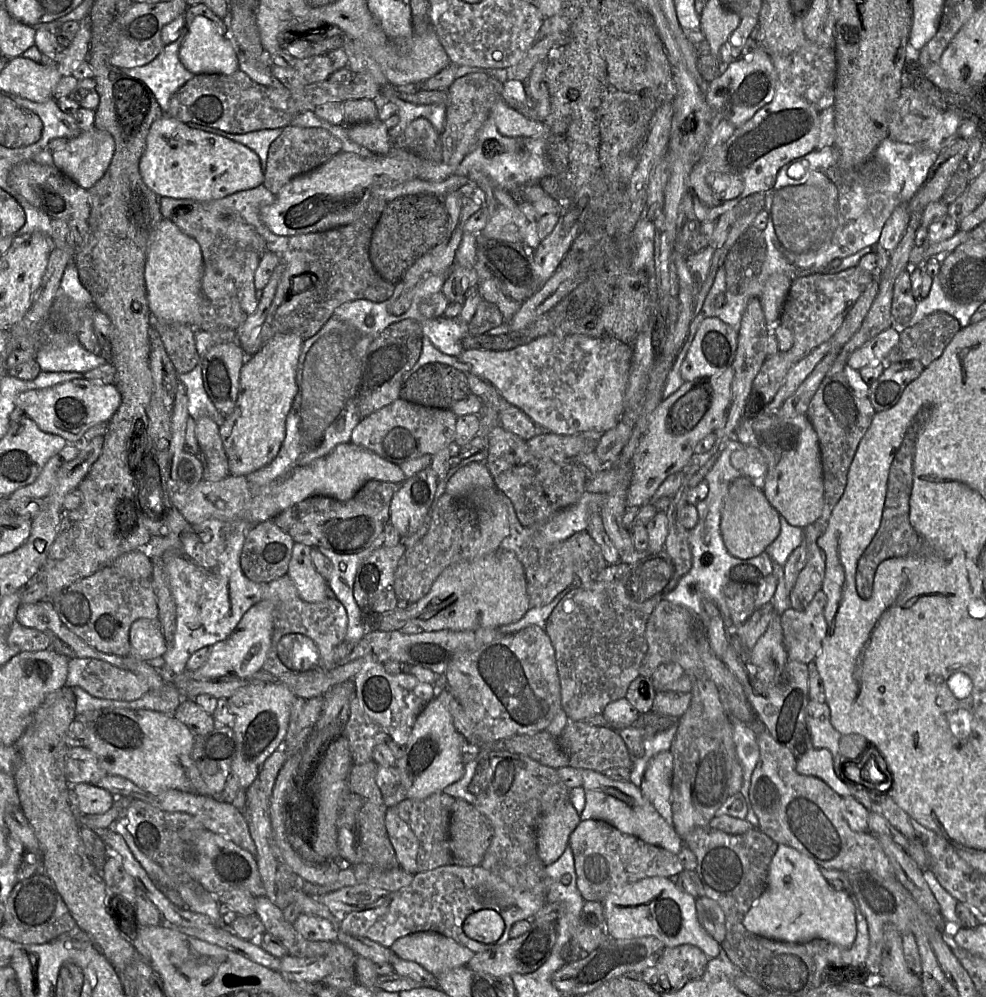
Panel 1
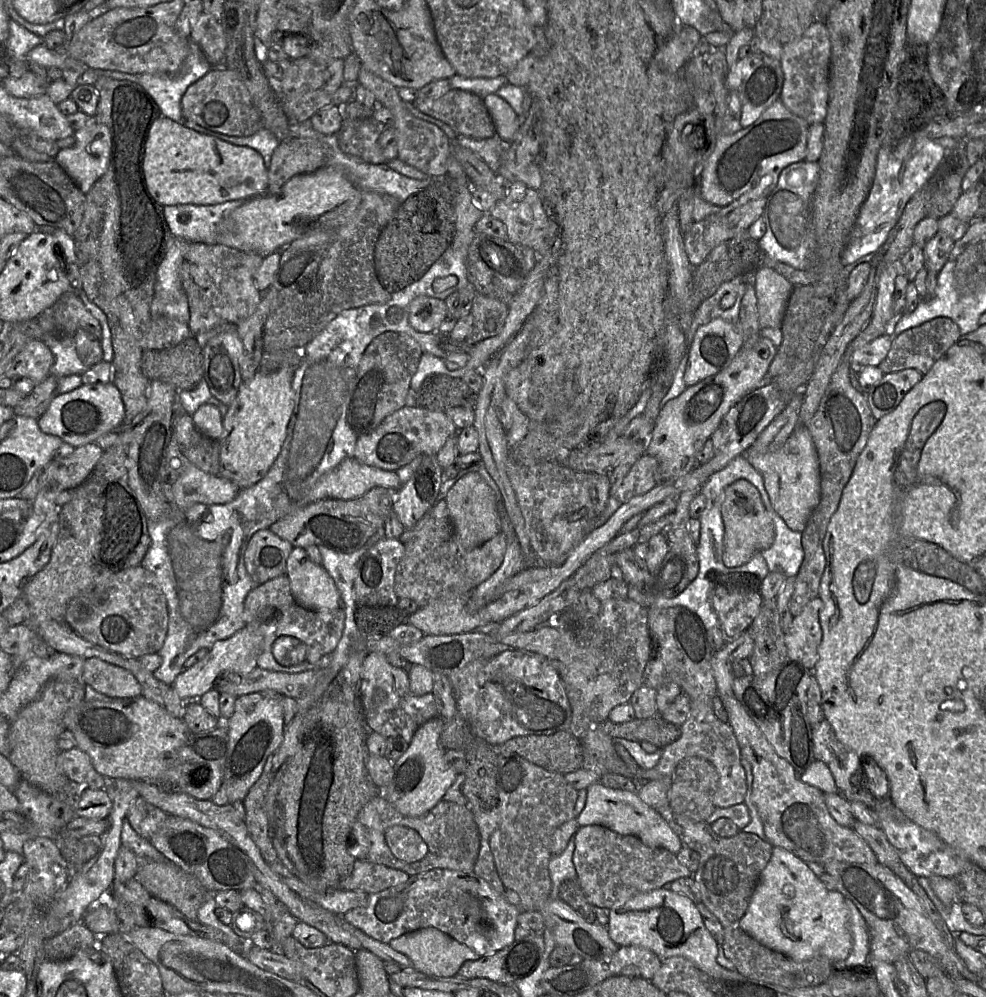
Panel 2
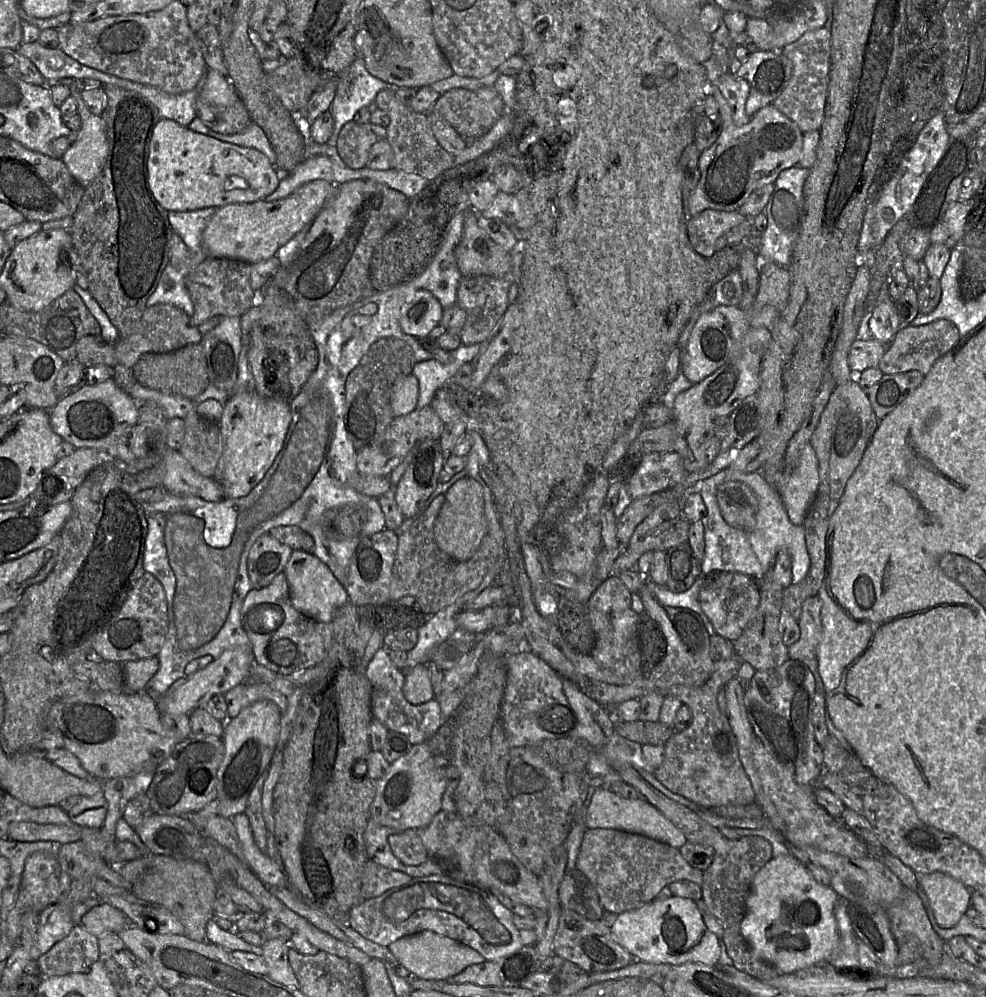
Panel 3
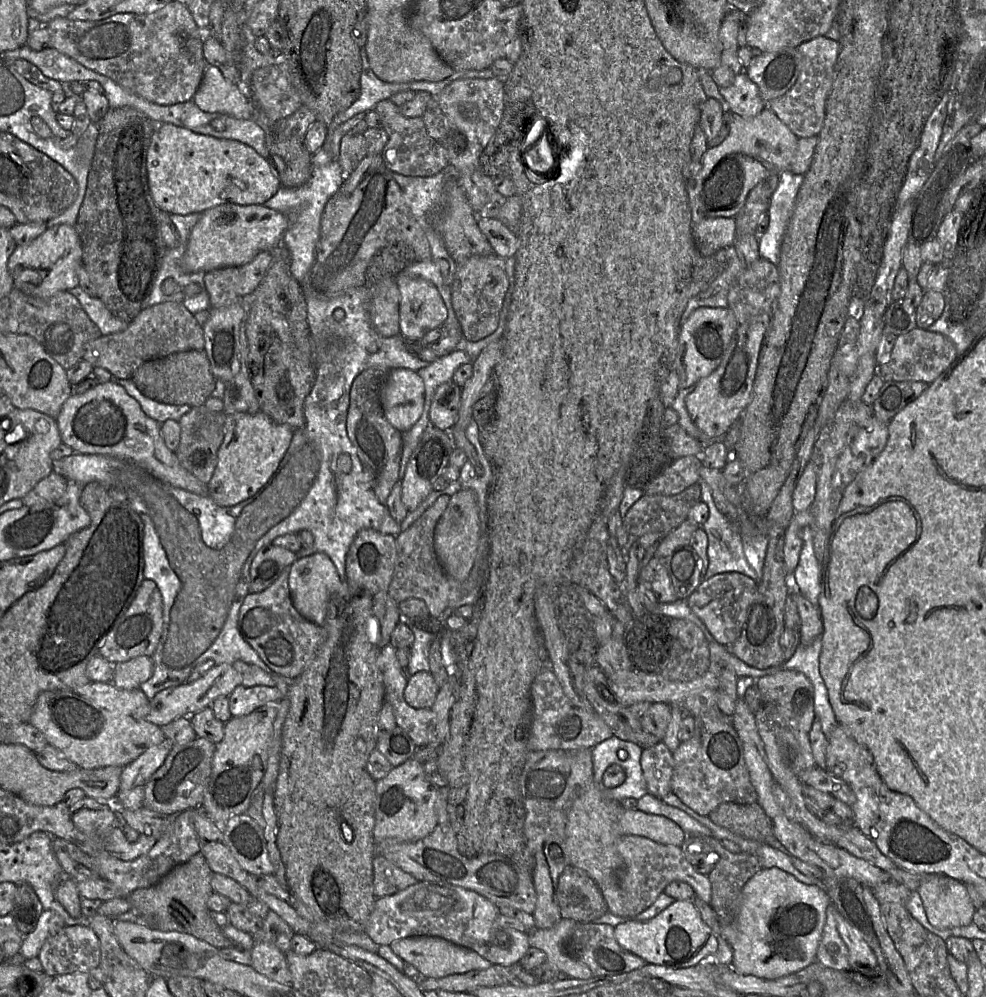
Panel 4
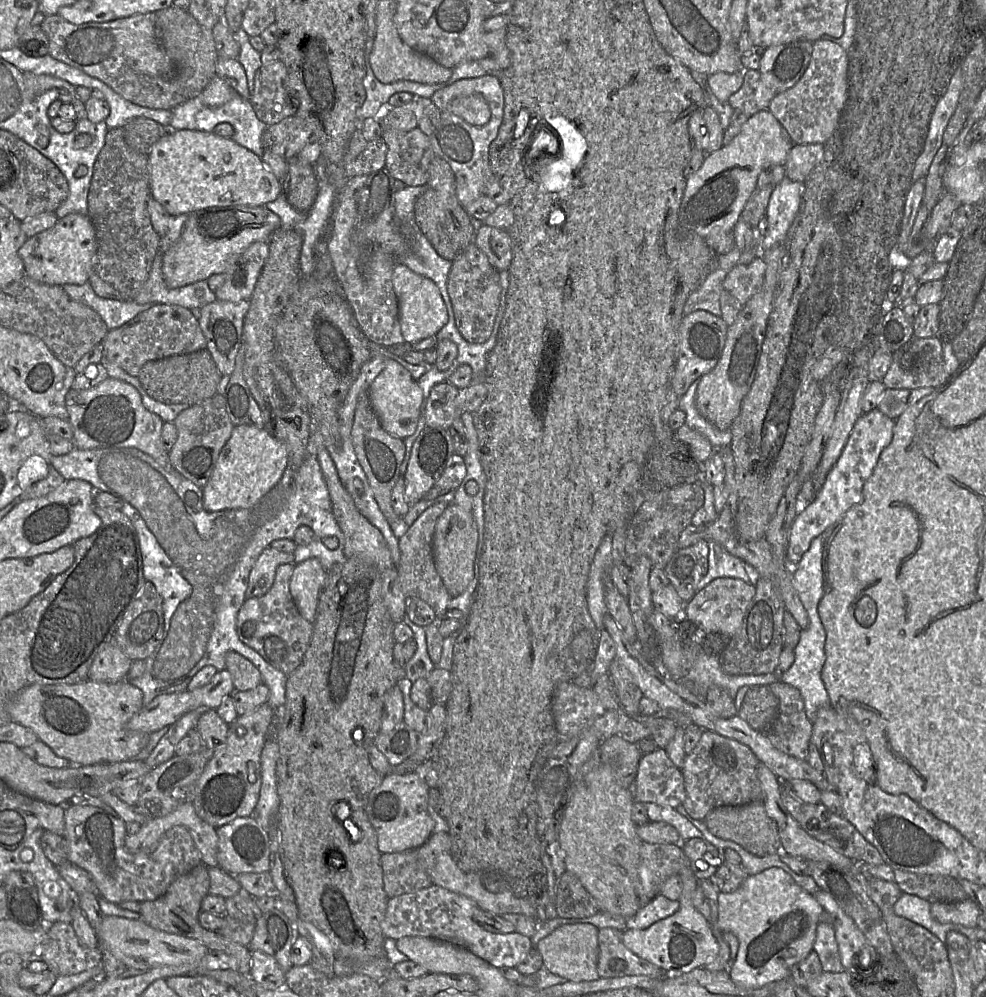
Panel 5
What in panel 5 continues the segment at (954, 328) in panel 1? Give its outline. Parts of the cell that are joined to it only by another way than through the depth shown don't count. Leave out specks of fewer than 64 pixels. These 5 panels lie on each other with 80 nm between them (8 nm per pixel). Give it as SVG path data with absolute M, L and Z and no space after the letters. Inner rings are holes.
M938 336L929 338L913 337L908 343L893 353L889 370L883 378L883 383L889 389L918 389L922 387L939 387L943 385L960 367L949 343L944 343Z

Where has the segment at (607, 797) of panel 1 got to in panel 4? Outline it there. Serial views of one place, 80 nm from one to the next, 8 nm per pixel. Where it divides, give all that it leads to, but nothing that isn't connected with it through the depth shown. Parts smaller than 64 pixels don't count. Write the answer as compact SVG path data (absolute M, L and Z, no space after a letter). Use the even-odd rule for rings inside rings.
M617 802L622 810L618 816L618 829L621 835L642 836L655 842L681 846L686 839L685 832L674 821L660 815L626 809Z

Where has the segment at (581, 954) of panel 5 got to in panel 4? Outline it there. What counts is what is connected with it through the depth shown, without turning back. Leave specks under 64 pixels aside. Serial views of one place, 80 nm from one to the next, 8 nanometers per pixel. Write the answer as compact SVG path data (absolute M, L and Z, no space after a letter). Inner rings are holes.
M562 918L551 928L527 931L528 942L530 947L542 950L546 954L546 962L568 978L589 979L593 977L590 968L565 950L565 943L577 924L573 919Z

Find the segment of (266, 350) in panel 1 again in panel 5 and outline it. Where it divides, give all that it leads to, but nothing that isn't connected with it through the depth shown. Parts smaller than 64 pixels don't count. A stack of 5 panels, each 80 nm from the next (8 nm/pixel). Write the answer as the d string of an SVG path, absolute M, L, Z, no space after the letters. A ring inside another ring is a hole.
M238 425L222 448L214 471L203 487L206 511L248 508L256 504L282 479L288 465L287 448L265 427Z

